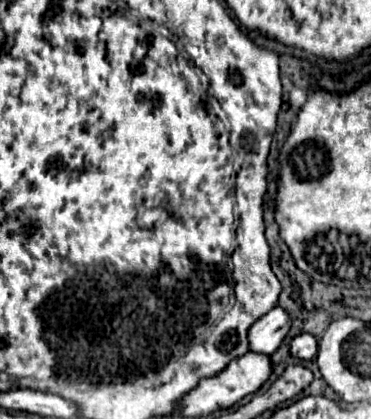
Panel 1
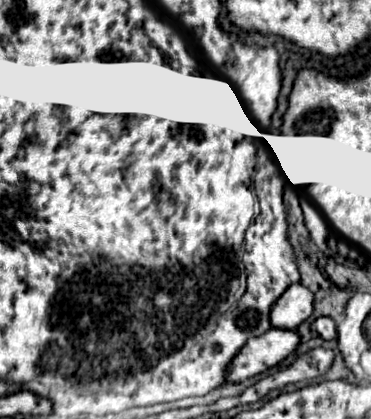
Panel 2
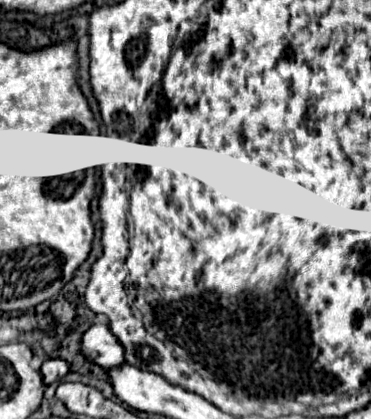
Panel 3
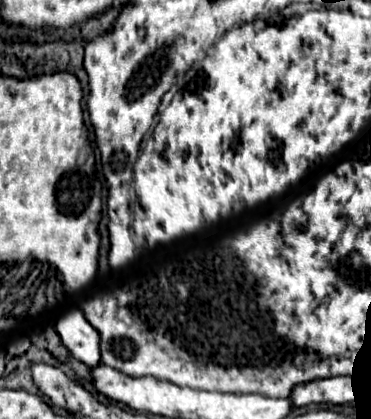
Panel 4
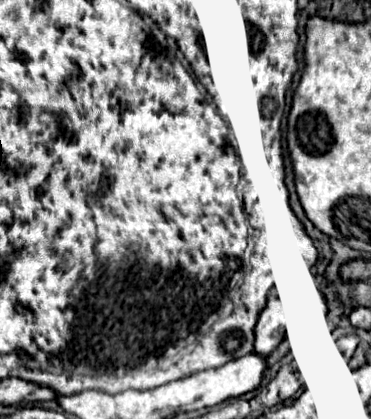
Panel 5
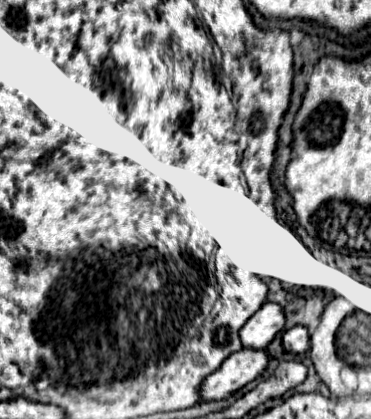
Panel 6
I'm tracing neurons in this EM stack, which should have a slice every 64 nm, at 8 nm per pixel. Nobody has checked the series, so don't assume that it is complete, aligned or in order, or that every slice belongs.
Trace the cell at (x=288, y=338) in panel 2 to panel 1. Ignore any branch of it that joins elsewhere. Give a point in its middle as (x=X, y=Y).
(x=243, y=378)

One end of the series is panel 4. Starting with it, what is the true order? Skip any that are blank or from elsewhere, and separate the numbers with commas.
4, 5, 3, 1, 6, 2

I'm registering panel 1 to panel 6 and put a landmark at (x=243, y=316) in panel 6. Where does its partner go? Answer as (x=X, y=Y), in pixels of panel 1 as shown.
(x=258, y=313)

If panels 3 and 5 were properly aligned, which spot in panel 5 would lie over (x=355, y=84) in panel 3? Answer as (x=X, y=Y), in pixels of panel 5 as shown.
(x=22, y=105)

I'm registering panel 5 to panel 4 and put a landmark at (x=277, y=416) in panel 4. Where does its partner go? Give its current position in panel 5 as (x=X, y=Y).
(x=79, y=411)

